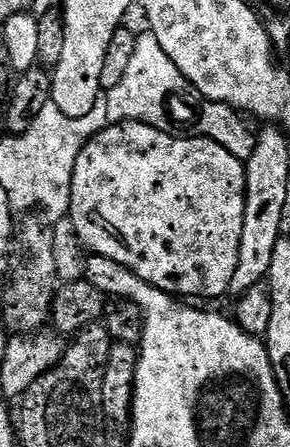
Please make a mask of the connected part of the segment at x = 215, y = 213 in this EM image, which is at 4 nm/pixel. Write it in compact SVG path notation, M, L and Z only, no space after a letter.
M126 122L120 123L119 126L103 127L98 134L88 139L87 142L83 144L83 149L79 152L78 157L75 158L75 165L69 176L69 195L71 191L71 216L69 216L69 222L76 240L78 240L78 242L82 244L91 255L100 255L101 257L108 259L115 263L116 266L130 273L134 278L139 279L140 282L147 283L148 286L155 287L172 297L184 297L183 295L188 295L188 297L191 298L188 300L191 301L199 301L195 299L215 299L222 293L222 291L226 292L228 290L231 273L235 268L235 258L239 252L239 238L241 237L241 225L243 224L243 192L245 190L245 181L240 178L235 178L233 173L229 173L226 170L226 160L228 158L227 151L224 150L223 147L212 142L209 138L198 138L199 139L174 139L174 137L171 136L171 133L168 133L167 131L159 131L157 128L151 127L149 124L139 122Z

